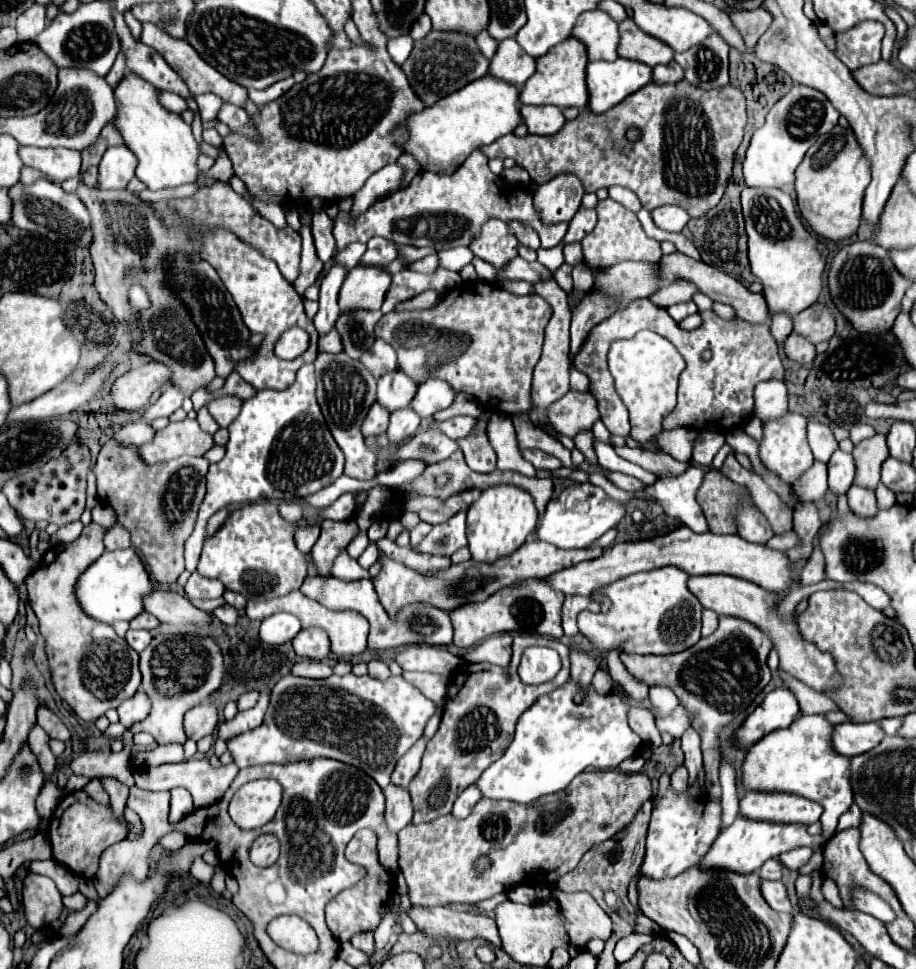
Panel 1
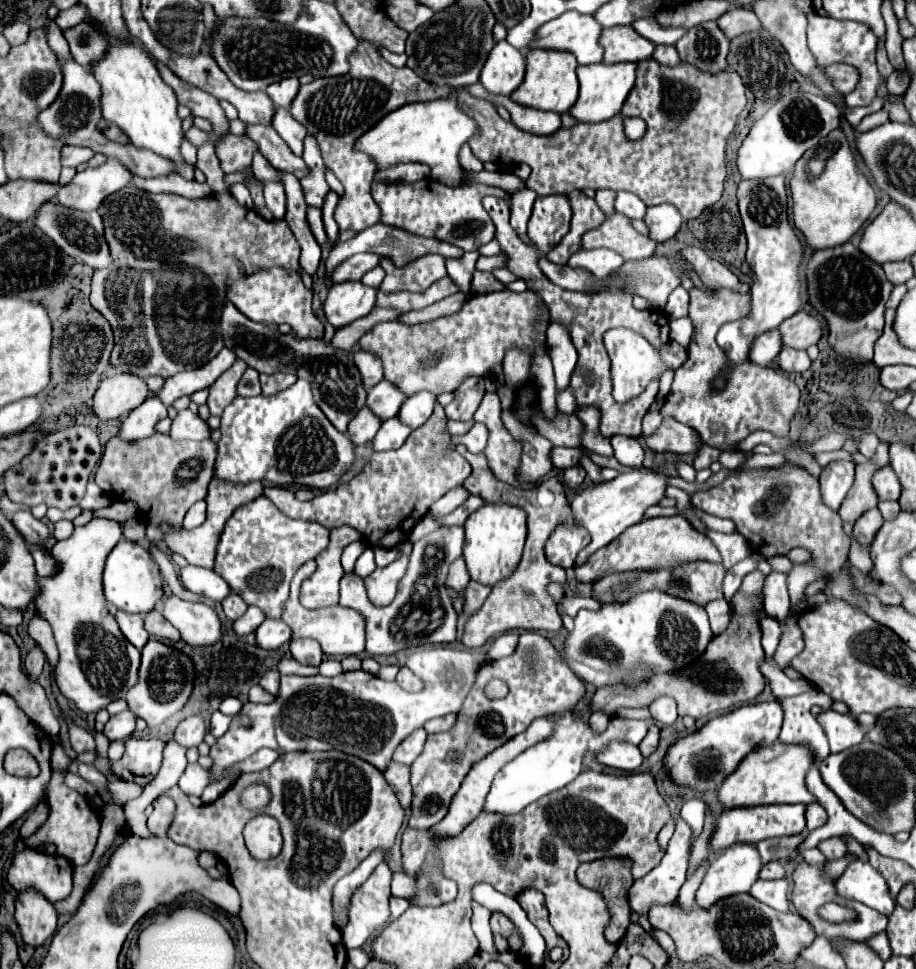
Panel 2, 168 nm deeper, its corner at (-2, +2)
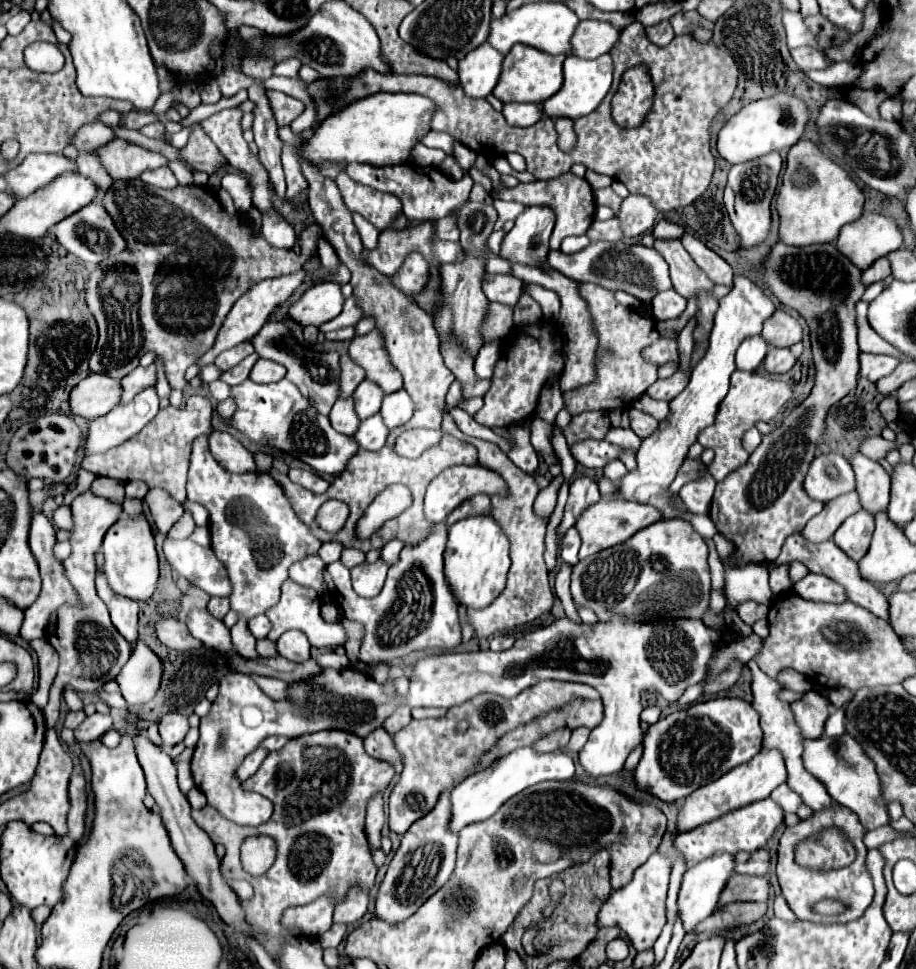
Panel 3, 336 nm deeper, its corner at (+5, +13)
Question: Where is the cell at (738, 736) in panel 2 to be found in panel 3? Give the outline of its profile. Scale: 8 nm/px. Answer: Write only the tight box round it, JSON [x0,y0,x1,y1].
[635,698,761,802]

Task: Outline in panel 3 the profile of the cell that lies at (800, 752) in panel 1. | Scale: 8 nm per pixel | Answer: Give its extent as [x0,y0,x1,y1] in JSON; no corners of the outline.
[679,750,787,832]

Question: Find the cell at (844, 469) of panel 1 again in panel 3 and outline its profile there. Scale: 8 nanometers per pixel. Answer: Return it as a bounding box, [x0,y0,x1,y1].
[805,452,855,502]

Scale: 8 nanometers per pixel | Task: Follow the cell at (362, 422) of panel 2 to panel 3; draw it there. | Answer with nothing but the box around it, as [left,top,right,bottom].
[329,398,359,436]

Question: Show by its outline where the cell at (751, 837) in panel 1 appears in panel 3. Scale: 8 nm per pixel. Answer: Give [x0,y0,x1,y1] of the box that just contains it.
[679,852,735,932]

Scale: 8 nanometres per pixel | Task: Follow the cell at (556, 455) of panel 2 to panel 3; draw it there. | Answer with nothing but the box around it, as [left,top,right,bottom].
[569,440,621,468]

